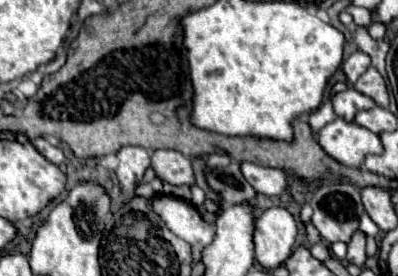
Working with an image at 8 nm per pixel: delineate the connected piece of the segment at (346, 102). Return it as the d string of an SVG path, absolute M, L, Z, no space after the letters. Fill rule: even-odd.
M348 86L346 90L334 94L332 104L334 104L334 112L336 112L340 118L344 118L344 120L350 122L350 120L354 118L354 112L358 112L358 110L362 110L362 108L372 108L376 102L374 102L370 96L358 92L356 88Z

